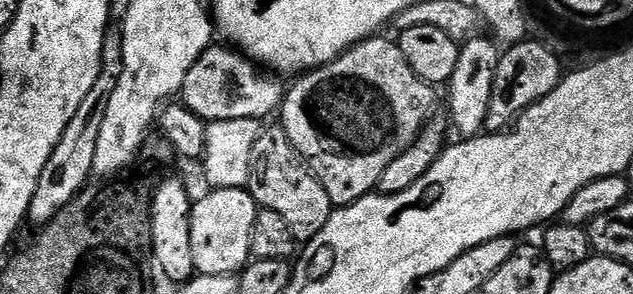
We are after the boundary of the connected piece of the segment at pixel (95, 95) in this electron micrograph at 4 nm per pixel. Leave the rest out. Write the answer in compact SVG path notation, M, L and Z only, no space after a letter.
M114 23L107 28L104 47L102 48L102 70L92 83L92 91L84 95L84 103L72 115L72 123L64 127L64 135L60 135L60 143L56 143L56 151L52 151L52 159L44 167L44 175L40 175L40 183L36 183L36 195L32 195L32 203L28 214L29 224L45 227L54 220L67 203L80 190L86 188L94 173L96 159L96 142L100 140L100 126L104 123L104 115L108 112L108 102L112 100L112 91L116 91L116 83L122 70L122 26Z

